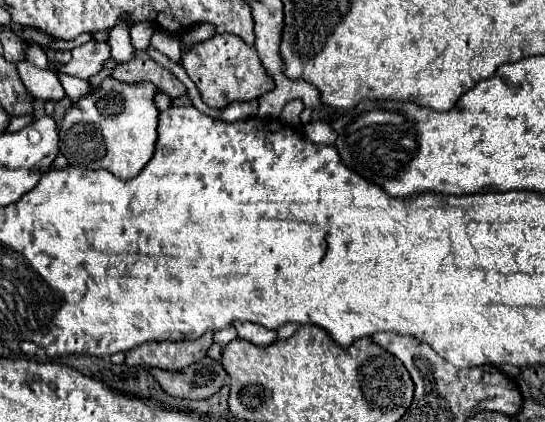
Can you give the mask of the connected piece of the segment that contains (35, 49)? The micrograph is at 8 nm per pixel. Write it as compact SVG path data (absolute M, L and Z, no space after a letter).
M27 44L27 62L31 62L37 68L49 68L47 54L37 44Z

